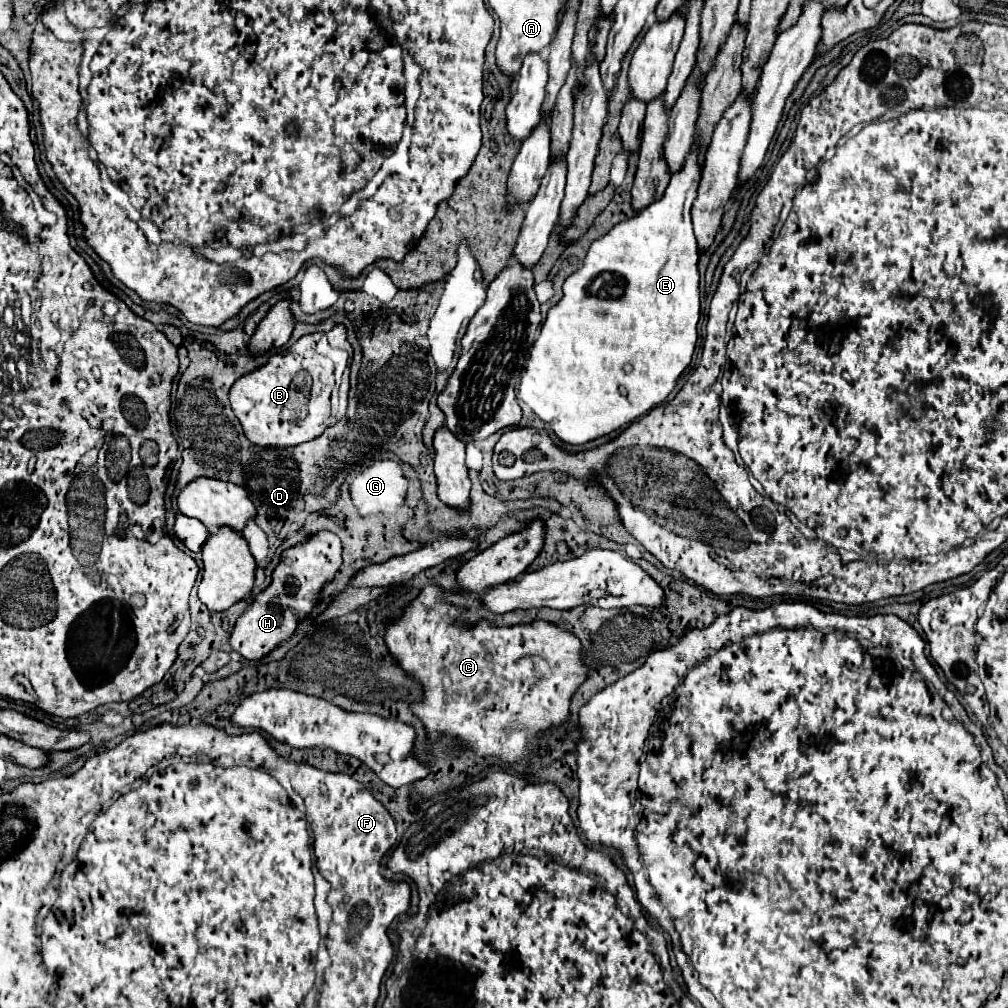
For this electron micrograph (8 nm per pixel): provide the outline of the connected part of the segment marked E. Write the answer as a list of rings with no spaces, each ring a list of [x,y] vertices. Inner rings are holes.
[[[693,147],[683,169],[671,177],[659,201],[593,241],[583,265],[567,277],[563,299],[549,311],[539,337],[531,345],[521,373],[519,397],[539,419],[551,425],[561,443],[583,445],[643,417],[667,399],[679,375],[689,367],[699,321],[699,255],[691,227],[691,205],[699,177],[701,165]],[[625,365],[631,365],[629,373],[625,373]]]

